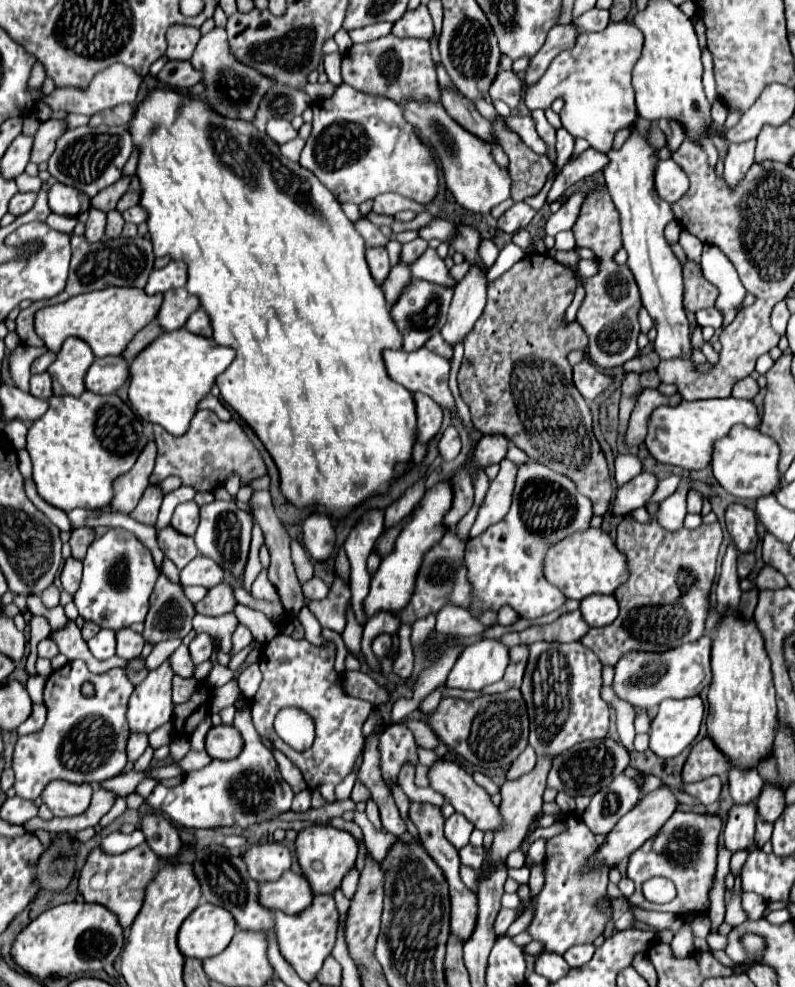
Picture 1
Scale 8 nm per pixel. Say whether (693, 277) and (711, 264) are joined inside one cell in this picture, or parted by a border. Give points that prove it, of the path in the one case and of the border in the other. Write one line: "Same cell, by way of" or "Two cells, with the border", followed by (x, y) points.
Two cells, with the border (699, 262), (699, 264), (702, 266), (704, 277), (706, 277), (706, 279), (708, 279), (710, 283), (713, 283), (718, 288), (719, 295), (714, 306)

